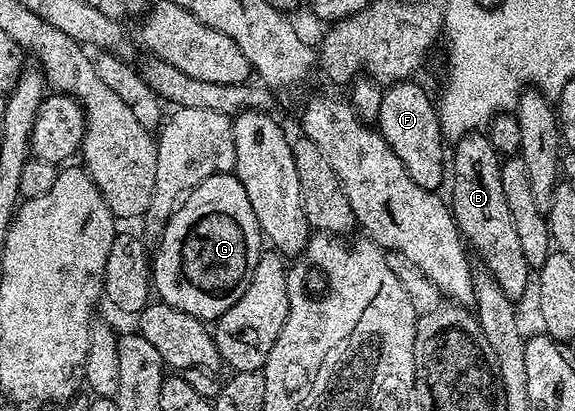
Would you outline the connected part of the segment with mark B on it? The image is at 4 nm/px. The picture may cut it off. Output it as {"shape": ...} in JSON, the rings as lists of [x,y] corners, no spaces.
{"shape":[[[484,132],[467,133],[459,138],[451,149],[451,208],[468,248],[481,256],[480,264],[488,269],[505,294],[519,299],[528,289],[530,292],[531,270],[527,259],[523,259],[515,223],[511,223],[511,210],[507,208],[507,198],[503,196],[501,163],[497,148]]]}

